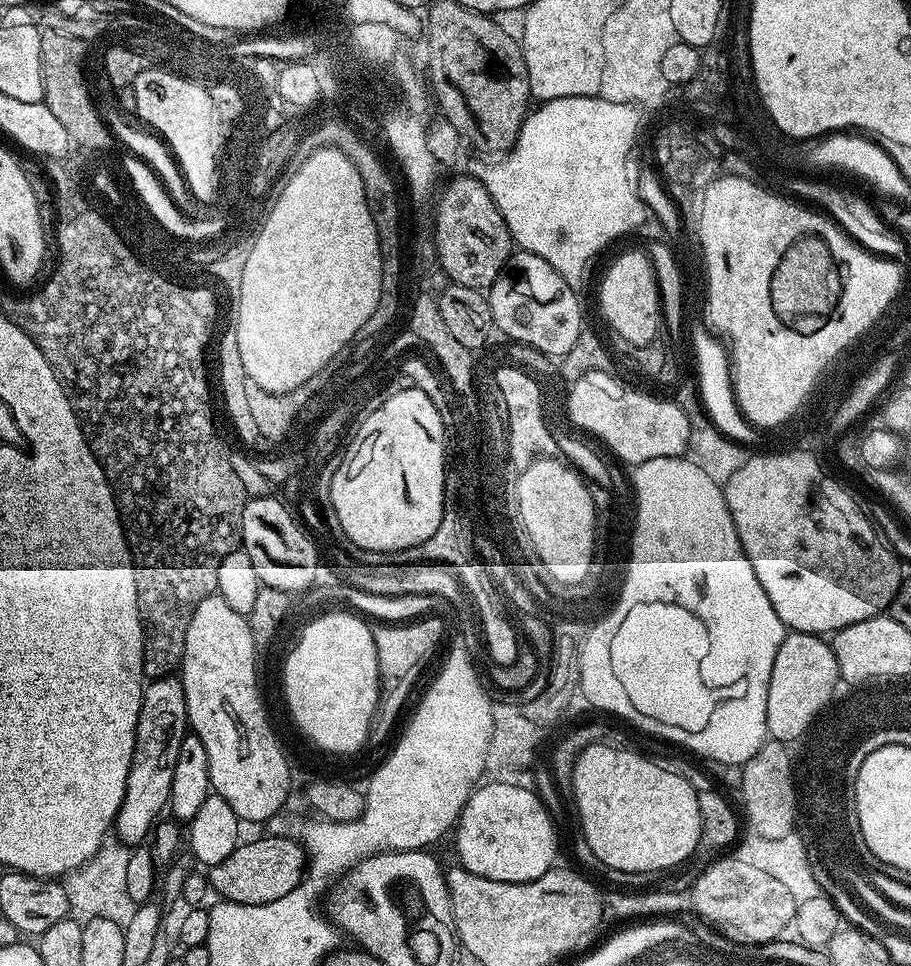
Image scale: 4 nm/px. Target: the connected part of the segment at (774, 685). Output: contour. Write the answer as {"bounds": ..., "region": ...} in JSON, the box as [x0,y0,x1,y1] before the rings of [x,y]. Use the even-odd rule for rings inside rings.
{"bounds":[766,631,841,740],"region":[[[789,631],[784,637],[782,646],[778,646],[778,654],[774,658],[774,666],[770,670],[770,686],[766,694],[766,726],[768,736],[774,740],[782,740],[785,737],[796,736],[801,728],[811,719],[813,712],[820,704],[827,700],[832,683],[841,683],[838,670],[838,658],[834,658],[831,643],[823,635],[814,632]]]}

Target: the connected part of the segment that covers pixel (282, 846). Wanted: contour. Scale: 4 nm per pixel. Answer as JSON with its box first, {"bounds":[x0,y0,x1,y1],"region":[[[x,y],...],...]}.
{"bounds":[206,834,307,905],"region":[[[264,834],[262,838],[238,844],[228,858],[209,867],[206,879],[213,893],[220,894],[227,903],[266,905],[294,890],[303,880],[306,869],[307,856],[295,839]]]}

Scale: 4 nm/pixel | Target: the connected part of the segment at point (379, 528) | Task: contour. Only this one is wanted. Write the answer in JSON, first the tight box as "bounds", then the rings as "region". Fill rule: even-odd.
{"bounds":[329,387,445,552],"region":[[[401,387],[400,392],[394,393],[392,397],[386,399],[386,402],[383,402],[382,406],[378,407],[378,410],[375,410],[362,422],[356,436],[349,442],[349,446],[344,452],[344,457],[341,458],[341,464],[332,478],[329,496],[332,499],[333,508],[337,512],[338,522],[342,524],[342,529],[345,530],[346,538],[350,538],[350,542],[354,542],[354,546],[358,546],[362,550],[370,550],[371,552],[401,552],[426,542],[438,530],[439,524],[442,522],[445,469],[445,433],[442,418],[439,416],[435,402],[431,401],[422,390],[416,387]]]}

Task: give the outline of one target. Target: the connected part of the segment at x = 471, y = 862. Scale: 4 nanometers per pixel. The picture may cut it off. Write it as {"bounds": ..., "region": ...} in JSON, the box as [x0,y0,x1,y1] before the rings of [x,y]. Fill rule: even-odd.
{"bounds":[454,784,557,883],"region":[[[483,784],[469,796],[454,825],[459,867],[500,883],[526,883],[541,878],[557,863],[553,813],[531,787]]]}

